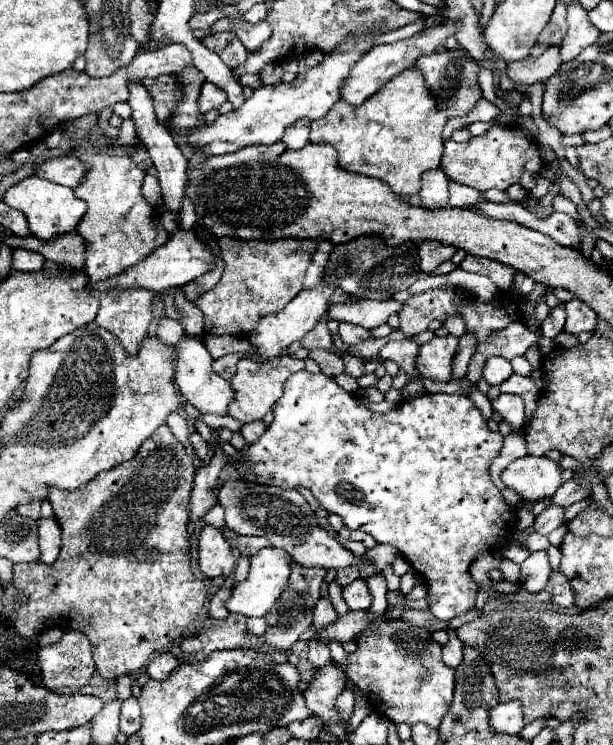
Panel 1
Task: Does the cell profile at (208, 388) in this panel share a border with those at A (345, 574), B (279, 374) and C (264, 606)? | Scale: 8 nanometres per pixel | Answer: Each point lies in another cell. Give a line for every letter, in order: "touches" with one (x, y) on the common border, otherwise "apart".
A: apart
B: touches (233, 396)
C: apart

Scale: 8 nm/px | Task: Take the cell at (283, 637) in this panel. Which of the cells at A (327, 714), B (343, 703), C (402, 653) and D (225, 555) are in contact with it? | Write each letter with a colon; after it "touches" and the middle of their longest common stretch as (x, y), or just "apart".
A: apart
B: apart
C: apart
D: apart

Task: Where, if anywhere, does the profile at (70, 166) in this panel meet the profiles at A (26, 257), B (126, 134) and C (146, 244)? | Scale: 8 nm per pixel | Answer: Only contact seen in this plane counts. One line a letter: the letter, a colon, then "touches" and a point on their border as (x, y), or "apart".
A: apart
B: apart
C: touches (83, 163)

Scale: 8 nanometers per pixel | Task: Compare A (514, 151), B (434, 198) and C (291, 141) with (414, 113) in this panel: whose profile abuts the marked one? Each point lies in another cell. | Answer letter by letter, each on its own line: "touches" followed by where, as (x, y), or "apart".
A: touches (442, 153)
B: touches (422, 173)
C: touches (309, 132)

